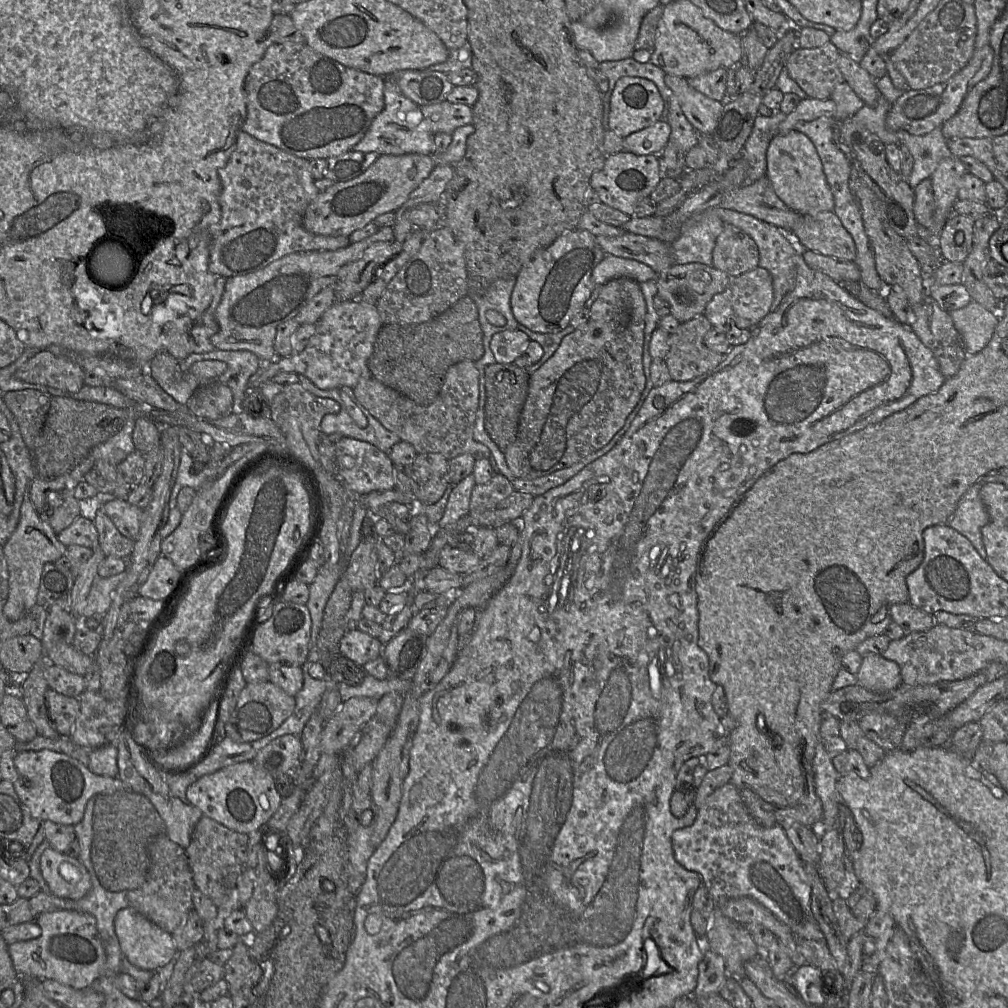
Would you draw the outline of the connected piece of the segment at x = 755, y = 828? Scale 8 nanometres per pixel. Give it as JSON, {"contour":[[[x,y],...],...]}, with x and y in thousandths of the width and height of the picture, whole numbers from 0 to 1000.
{"contour":[[[726,776],[698,794],[686,819],[668,825],[667,840],[672,855],[695,869],[714,902],[722,892],[743,890],[781,917],[792,932],[818,934],[805,904],[805,879],[796,851],[774,818],[760,820],[745,810]]]}

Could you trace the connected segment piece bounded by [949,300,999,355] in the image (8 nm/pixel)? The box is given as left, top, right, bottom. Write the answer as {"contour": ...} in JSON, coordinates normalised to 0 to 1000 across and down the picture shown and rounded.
{"contour":[[[966,298],[941,311],[960,352],[970,350],[981,340],[991,319],[989,310],[978,307]]]}

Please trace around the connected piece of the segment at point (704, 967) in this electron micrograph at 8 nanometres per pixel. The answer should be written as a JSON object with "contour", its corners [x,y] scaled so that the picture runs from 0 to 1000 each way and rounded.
{"contour":[[[703,939],[692,956],[692,971],[688,989],[712,986],[722,970],[719,952]]]}

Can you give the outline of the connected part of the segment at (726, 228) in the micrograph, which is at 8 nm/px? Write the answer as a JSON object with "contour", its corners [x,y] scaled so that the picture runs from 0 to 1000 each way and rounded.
{"contour":[[[718,222],[707,247],[706,264],[725,275],[753,264],[753,249],[749,239],[733,226]]]}

